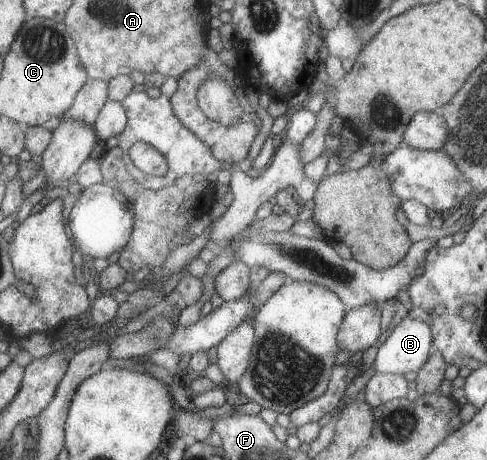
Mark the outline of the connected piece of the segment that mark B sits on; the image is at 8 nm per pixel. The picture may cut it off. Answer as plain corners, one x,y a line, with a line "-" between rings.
406,315
390,328
390,335
377,348
375,372
404,375
417,371
433,350
429,324

